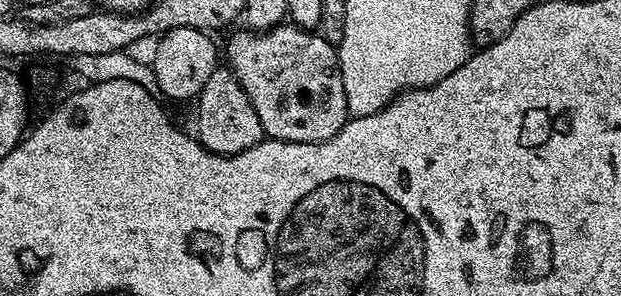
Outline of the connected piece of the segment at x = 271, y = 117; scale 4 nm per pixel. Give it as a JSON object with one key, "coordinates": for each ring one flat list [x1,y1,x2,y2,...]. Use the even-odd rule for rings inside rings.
{"coordinates":[[281,24,263,32,239,29,233,29,227,35,228,43,222,46,222,54,228,57,227,69,234,72,246,96,250,96,250,104,254,104,254,112,258,112,258,120,262,120,265,135,283,142,325,142,334,137,350,117,337,47,328,43,319,32,291,24]]}

